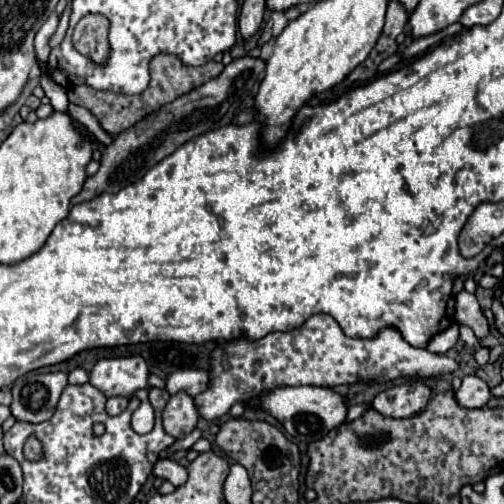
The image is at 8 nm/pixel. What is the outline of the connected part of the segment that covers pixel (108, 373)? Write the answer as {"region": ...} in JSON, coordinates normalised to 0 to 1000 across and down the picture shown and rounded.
{"region":[[[284,706],[208,710],[181,734],[181,762],[196,770],[212,790],[264,786],[272,774],[292,770],[296,730]]]}

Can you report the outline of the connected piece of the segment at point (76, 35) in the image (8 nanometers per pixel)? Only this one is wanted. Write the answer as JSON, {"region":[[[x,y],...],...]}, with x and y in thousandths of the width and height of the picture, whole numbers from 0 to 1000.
{"region":[[[196,28],[169,32],[157,40],[145,63],[145,91],[161,107],[177,107],[177,99],[212,99],[212,60],[216,60],[216,40]]]}

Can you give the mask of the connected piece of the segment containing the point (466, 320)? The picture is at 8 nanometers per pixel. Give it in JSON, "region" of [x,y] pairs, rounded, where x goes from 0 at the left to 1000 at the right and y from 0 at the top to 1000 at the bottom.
{"region":[[[915,575],[907,583],[903,631],[907,631],[911,643],[923,643],[923,647],[938,651],[946,671],[962,671],[970,663],[970,643],[966,643],[966,631],[958,627],[958,619],[950,611],[946,591],[938,583],[923,579],[923,575]]]}

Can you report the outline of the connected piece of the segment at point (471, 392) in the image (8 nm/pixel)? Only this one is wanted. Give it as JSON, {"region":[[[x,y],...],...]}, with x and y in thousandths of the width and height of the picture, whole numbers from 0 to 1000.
{"region":[[[923,746],[915,770],[903,778],[903,794],[911,798],[911,806],[919,806],[927,813],[958,810],[970,790],[974,790],[970,766],[950,746]]]}

